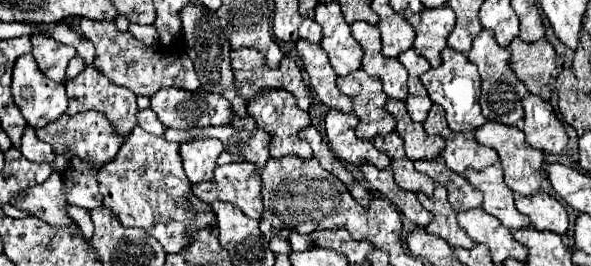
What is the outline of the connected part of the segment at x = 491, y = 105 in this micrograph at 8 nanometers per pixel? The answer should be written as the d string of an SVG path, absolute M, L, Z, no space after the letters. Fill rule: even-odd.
M483 30L475 40L473 40L473 48L469 52L469 60L477 64L479 74L481 74L481 110L483 116L487 120L495 120L507 126L517 126L519 120L523 120L525 112L521 106L521 100L529 94L527 88L523 86L523 82L515 76L515 72L511 70L511 54L507 48L501 48L495 42L495 36L491 30Z

